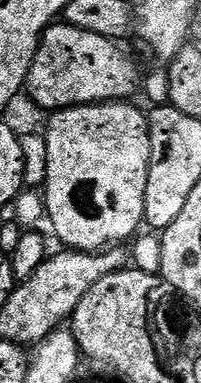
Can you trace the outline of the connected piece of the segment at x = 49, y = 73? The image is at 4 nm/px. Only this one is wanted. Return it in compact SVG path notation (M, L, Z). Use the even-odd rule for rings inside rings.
M57 21L40 36L40 48L28 74L26 91L45 112L65 107L86 107L89 103L128 101L142 87L142 71L114 39L86 33L86 29Z

